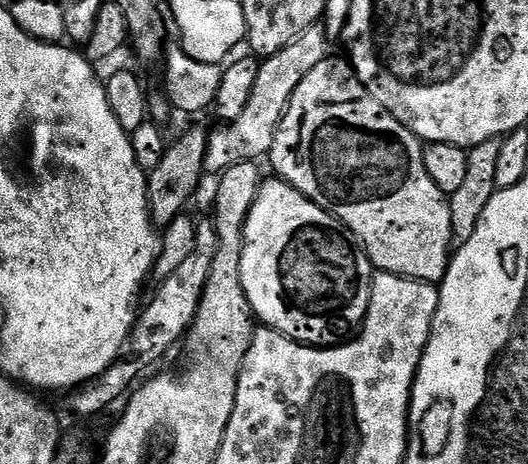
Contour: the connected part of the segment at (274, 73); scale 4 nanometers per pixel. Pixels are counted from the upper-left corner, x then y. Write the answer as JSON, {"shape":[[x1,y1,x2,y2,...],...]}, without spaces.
{"shape":[[315,25,304,29,304,33,300,33,292,45,280,49,280,53,261,60,256,89,252,89,252,98,244,113,240,113,240,117,231,123,222,123,210,131,206,154,207,176,218,177,232,165,261,160,261,155,262,158,269,156,280,121,292,101,292,93,296,93,296,85,300,85,300,81,304,81,304,77,308,77,308,73,312,73,320,61,328,58,331,54,330,47,332,41,326,36,326,27]]}

